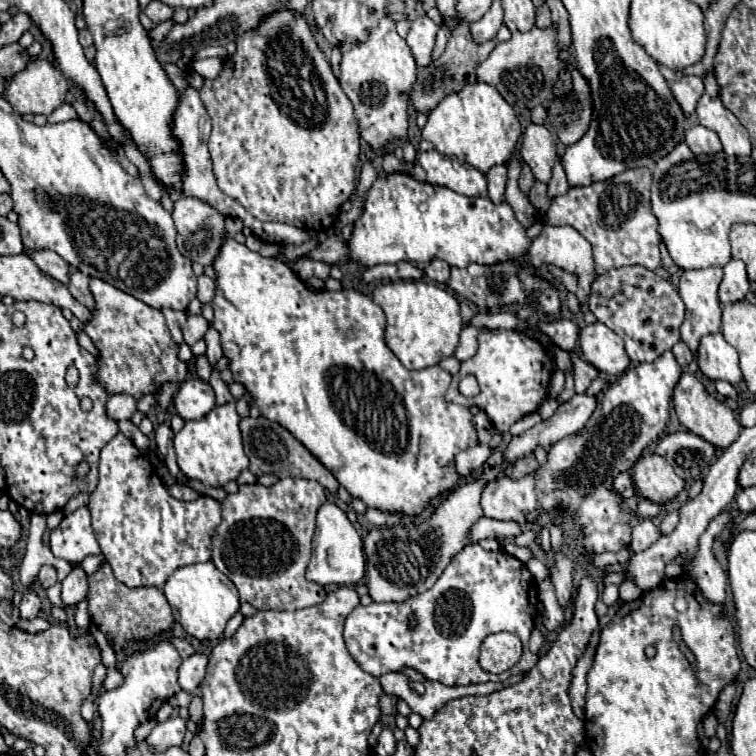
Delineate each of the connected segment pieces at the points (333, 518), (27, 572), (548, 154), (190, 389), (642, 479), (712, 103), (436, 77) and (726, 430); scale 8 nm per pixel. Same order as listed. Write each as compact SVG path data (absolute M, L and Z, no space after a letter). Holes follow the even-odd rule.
M327 501L317 513L317 531L313 539L313 555L307 567L307 579L319 585L355 585L365 575L363 543L347 515L331 501Z
M32 513L30 516L29 539L25 552L25 559L21 563L21 583L25 587L29 587L33 583L33 579L37 577L41 565L51 563L57 567L59 577L67 577L71 573L71 563L69 561L59 561L57 557L53 557L53 553L49 551L47 545L43 545L43 533L46 531L46 517L42 514ZM43 523L43 525L37 525Z
M529 125L521 141L521 157L531 167L537 181L547 183L557 157L557 139L543 125Z
M189 377L179 385L173 405L185 421L201 419L215 407L215 393L209 383L199 377Z
M659 455L641 457L633 465L631 477L637 491L653 503L671 501L685 489L685 481Z
M709 71L701 77L705 83L705 93L697 105L697 119L703 127L715 131L723 143L723 151L735 157L751 155L751 141L747 129L739 123L739 119L719 101L719 83L715 81L715 73Z
M459 21L459 25L453 29L453 33L451 33L451 37L447 41L447 49L443 51L443 55L435 63L431 63L431 65L417 71L417 81L415 81L413 91L411 91L413 107L417 111L429 113L447 95L461 91L467 85L467 77L471 77L471 83L475 83L477 81L475 71L477 71L479 63L491 53L491 49L497 43L499 43L497 39L491 39L491 41L485 41L485 43L475 43L473 37L471 37L471 31L469 31L469 23Z
M687 373L681 375L673 393L673 403L675 403L675 411L681 425L685 425L691 433L703 437L705 441L711 441L711 445L715 445L719 451L727 449L727 445L731 445L731 441L735 441L735 437L739 437L741 433L741 425L733 409L713 399L693 375L687 375Z

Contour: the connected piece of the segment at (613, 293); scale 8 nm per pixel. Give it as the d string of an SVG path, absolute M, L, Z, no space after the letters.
M623 267L599 275L591 287L589 309L599 323L607 325L625 341L625 351L633 363L651 363L679 343L685 305L673 283L649 269Z

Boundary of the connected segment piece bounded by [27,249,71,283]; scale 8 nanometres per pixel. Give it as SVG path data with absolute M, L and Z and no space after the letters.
M39 249L39 251L27 251L27 255L35 261L35 265L43 271L43 273L47 273L47 275L51 275L53 279L57 279L57 281L61 281L61 283L67 283L67 279L69 279L69 265L57 255L57 253L51 253L49 249Z

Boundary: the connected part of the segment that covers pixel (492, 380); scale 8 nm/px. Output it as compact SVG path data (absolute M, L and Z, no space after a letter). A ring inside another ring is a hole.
M505 329L479 331L477 341L479 341L477 353L469 361L461 363L461 371L453 375L451 387L447 391L447 401L465 407L477 405L481 411L487 413L487 417L491 419L493 427L499 433L507 433L515 421L537 411L549 397L549 381L555 371L553 355L537 339L519 331L505 331ZM465 375L477 377L481 389L477 397L467 399L459 393L457 385Z

